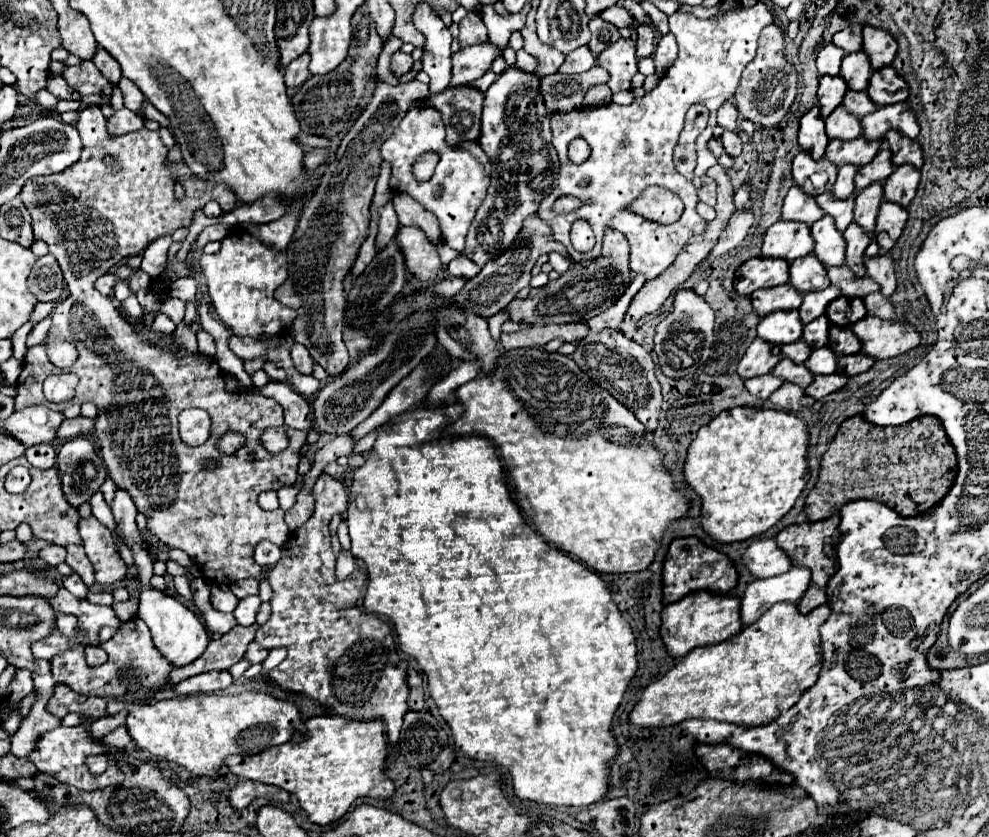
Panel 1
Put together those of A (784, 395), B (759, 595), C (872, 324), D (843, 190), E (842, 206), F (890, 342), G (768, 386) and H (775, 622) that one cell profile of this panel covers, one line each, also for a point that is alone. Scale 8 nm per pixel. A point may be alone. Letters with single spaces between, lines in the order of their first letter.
A
B
C F
D
E
G
H

